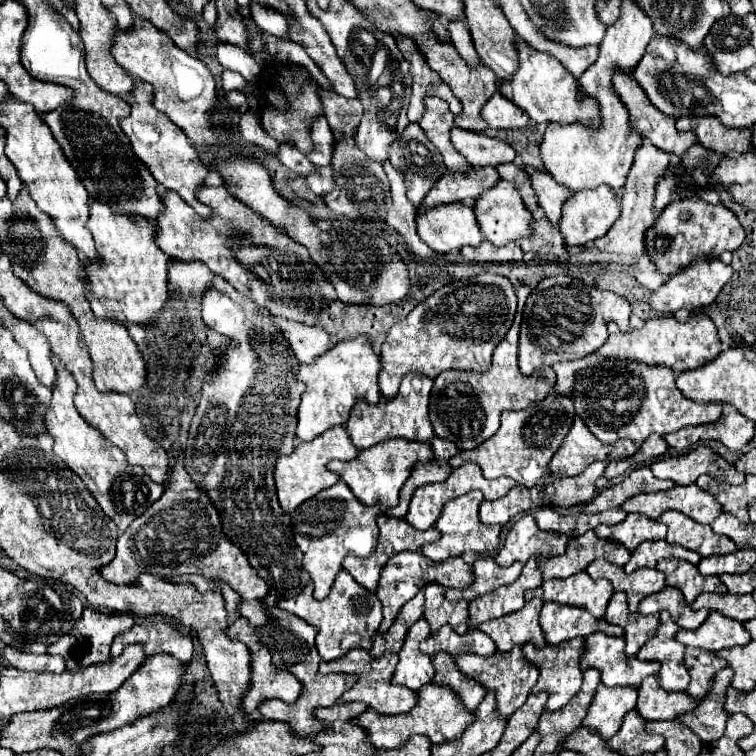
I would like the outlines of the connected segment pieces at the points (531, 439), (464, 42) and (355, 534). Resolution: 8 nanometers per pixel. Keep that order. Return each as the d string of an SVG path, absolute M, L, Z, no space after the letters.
M549 393L541 403L535 403L523 411L507 411L501 417L501 427L495 433L495 437L487 439L479 449L471 451L459 451L455 457L451 457L449 465L455 469L465 461L473 461L481 467L485 479L499 479L499 477L511 477L519 485L535 487L541 485L549 475L549 461L563 443L563 437L569 433L573 425L575 409L573 401L569 397L559 397Z
M455 19L455 21L449 21L445 25L445 29L449 31L449 37L451 37L453 45L459 49L459 53L465 57L465 61L469 65L479 63L479 57L475 53L473 41L471 41L471 35L469 35L469 29L467 29L467 23L463 19Z
M337 481L335 485L323 489L311 501L305 501L291 513L291 529L295 543L303 551L303 567L311 575L313 581L313 597L323 599L327 597L337 573L341 571L343 557L355 555L355 557L369 557L375 551L377 545L377 517L381 515L381 507L373 505L367 509L365 505L359 505L355 501L355 495Z

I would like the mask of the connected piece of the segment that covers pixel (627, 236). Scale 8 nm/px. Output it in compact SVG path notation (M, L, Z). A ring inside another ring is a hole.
M643 137L641 145L639 145L639 149L635 153L633 167L631 167L631 171L627 175L627 181L625 181L621 215L611 225L611 229L607 231L607 235L603 235L597 241L593 241L595 249L617 253L617 255L627 255L627 257L641 257L643 255L643 237L645 237L645 231L655 221L655 213L653 213L655 187L657 187L659 177L667 171L667 167L669 167L669 155L665 151L657 149L647 137Z

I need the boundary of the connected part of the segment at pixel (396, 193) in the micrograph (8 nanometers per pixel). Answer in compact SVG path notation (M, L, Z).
M385 163L383 167L385 167L385 173L387 173L387 177L389 177L391 195L393 195L393 207L389 209L387 219L385 219L387 225L403 237L407 249L409 249L411 253L415 253L417 257L421 257L421 259L431 259L431 261L445 261L443 255L431 253L431 249L419 239L419 235L417 235L417 231L415 231L415 213L417 213L417 209L411 205L411 201L409 201L407 195L405 195L407 189L405 189L403 177L393 169L391 163Z

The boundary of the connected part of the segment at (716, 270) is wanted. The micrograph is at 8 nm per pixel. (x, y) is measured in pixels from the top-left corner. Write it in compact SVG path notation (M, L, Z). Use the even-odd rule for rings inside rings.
M699 261L699 265L691 265L691 269L683 269L683 273L677 273L665 285L661 285L661 289L657 289L649 297L649 305L659 313L669 313L669 315L677 313L679 309L687 309L687 311L703 309L715 301L715 297L719 295L723 285L731 279L731 275L733 275L731 265L725 265L721 261Z

